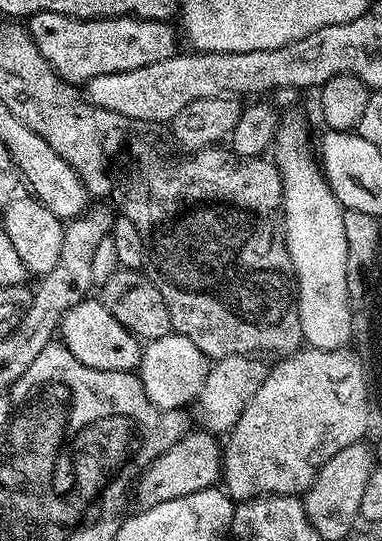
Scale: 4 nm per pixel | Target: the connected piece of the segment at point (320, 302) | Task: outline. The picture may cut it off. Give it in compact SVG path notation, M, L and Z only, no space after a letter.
M283 120L274 133L274 145L272 157L278 166L278 174L282 177L282 221L284 222L284 240L286 250L292 259L292 267L294 268L294 279L298 283L298 310L300 311L300 327L302 328L302 340L311 349L345 349L351 344L350 336L355 336L356 328L354 325L355 314L350 311L352 302L350 292L348 291L348 239L344 239L344 210L340 202L336 199L336 195L332 195L332 191L328 187L326 177L322 173L321 164L316 160L315 154L312 152L312 141L310 145L310 133L306 130L306 125L302 121L286 121Z

